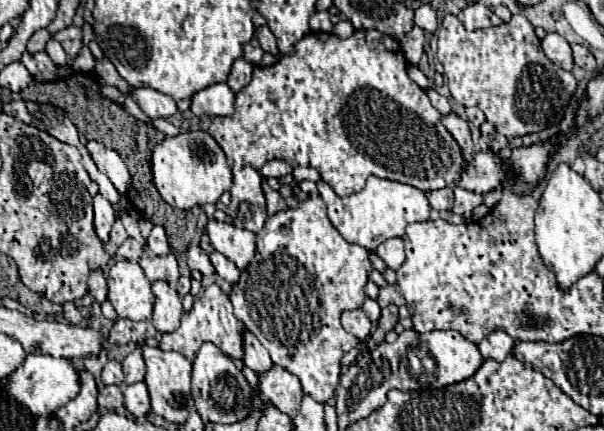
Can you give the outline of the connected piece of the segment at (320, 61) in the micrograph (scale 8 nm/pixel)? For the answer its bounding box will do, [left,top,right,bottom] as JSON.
[208,29,464,197]

